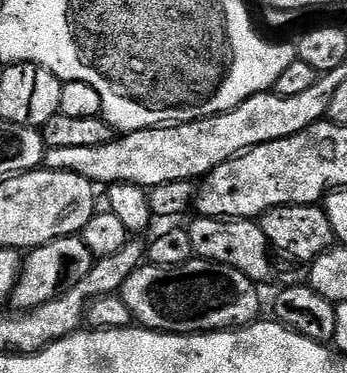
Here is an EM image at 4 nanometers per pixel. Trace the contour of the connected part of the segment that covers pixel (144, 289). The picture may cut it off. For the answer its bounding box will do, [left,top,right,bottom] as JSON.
[120,260,262,334]

